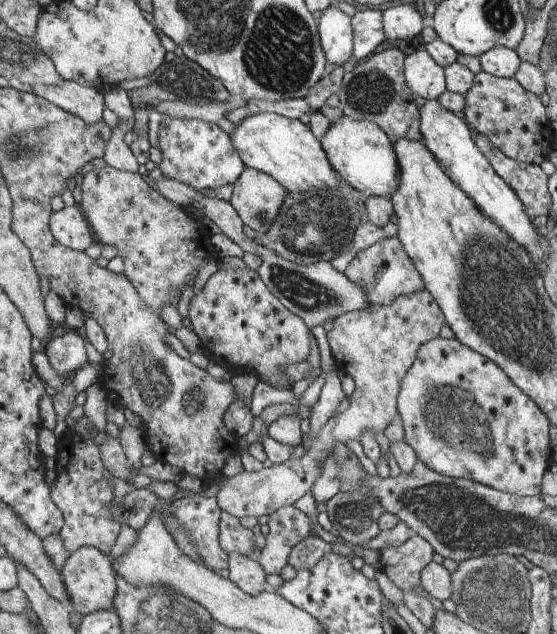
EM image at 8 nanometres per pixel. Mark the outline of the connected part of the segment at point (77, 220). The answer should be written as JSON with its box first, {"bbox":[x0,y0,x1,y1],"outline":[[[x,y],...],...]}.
{"bbox":[51,206,93,252],"outline":[[[65,206],[51,214],[51,231],[61,245],[84,252],[93,243],[90,223],[75,206]]]}

